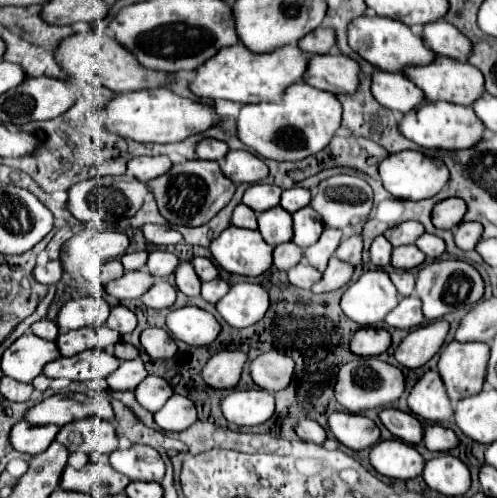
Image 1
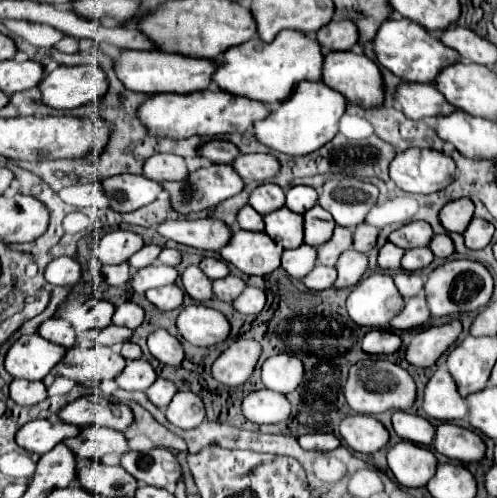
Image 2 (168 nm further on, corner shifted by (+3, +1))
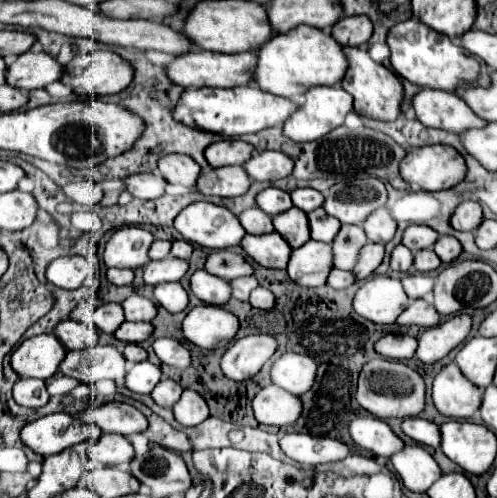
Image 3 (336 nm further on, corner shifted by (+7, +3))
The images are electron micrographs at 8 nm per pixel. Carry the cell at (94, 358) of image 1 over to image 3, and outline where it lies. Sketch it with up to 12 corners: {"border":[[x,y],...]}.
{"border":[[115,346],[69,352],[59,368],[83,384],[123,380]]}

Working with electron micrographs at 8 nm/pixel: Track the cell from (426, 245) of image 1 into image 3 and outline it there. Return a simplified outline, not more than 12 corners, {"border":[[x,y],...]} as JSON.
{"border":[[439,236],[433,250],[445,264],[459,258],[455,236]]}

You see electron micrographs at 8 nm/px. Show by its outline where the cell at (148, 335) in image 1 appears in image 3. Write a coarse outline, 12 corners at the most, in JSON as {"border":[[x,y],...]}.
{"border":[[157,338],[153,350],[163,364],[191,366],[189,350],[173,338]]}

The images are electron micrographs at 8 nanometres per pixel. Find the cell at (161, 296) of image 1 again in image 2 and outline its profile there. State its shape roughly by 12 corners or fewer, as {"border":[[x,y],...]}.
{"border":[[175,284],[145,292],[159,310],[175,310],[183,290]]}

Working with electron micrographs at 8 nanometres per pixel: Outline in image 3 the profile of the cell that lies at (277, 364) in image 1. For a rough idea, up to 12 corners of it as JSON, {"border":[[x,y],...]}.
{"border":[[283,354],[271,368],[273,384],[295,396],[315,384],[315,360]]}

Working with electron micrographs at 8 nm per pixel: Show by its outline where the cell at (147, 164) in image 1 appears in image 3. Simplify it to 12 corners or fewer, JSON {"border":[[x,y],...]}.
{"border":[[185,154],[159,160],[169,184],[195,188],[201,166]]}

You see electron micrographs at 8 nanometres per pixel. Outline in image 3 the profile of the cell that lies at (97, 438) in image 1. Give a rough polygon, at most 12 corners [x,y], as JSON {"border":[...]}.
{"border":[[119,434],[89,442],[89,458],[109,466],[131,462],[131,442]]}

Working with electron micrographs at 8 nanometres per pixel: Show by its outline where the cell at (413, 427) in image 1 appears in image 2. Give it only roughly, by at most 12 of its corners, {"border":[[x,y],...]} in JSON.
{"border":[[395,410],[397,436],[429,446],[435,428],[427,418]]}

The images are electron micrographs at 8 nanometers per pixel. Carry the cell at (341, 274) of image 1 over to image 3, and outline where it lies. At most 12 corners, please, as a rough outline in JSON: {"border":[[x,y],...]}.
{"border":[[385,244],[361,250],[353,268],[357,280],[369,278],[383,262]]}

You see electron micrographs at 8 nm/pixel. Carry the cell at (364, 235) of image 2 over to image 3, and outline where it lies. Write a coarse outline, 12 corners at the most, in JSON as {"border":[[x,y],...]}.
{"border":[[387,208],[363,222],[371,242],[389,242],[397,222]]}

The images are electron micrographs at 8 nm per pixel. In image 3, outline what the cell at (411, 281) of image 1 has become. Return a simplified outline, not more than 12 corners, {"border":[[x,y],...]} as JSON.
{"border":[[407,274],[401,280],[411,300],[433,290],[429,274]]}

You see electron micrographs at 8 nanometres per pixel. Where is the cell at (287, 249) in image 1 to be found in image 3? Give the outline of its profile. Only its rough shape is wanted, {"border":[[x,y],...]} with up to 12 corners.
{"border":[[309,240],[293,250],[289,278],[325,286],[333,270],[331,244]]}

